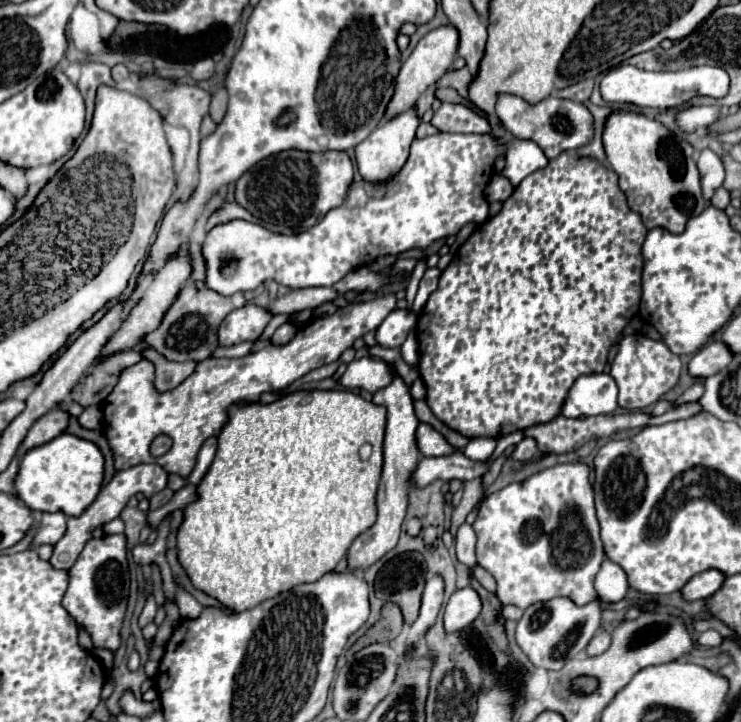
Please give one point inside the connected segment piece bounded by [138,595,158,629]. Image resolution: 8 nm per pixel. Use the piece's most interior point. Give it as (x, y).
(149, 611)

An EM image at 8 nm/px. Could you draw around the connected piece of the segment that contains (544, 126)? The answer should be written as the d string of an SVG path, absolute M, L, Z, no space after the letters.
M502 94L502 96L498 96L496 114L498 114L500 122L504 124L504 128L514 138L536 142L542 148L542 152L546 154L546 158L556 158L564 150L576 150L576 148L588 144L592 138L592 116L590 116L588 108L578 102L572 102L572 100L548 96L542 102L530 106L518 96Z

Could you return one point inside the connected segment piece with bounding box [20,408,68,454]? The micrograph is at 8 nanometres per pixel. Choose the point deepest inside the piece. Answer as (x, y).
(46, 428)

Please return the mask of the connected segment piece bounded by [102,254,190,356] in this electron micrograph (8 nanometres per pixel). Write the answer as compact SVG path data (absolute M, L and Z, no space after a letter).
M180 254L180 256L176 256L176 258L170 258L168 262L164 262L164 264L158 268L158 274L154 274L154 278L150 278L150 282L148 282L146 290L142 292L140 300L130 308L126 320L120 324L120 328L116 330L116 334L114 334L114 336L110 338L110 342L106 344L102 356L114 354L114 352L118 352L118 350L126 350L126 348L130 348L130 346L142 342L142 334L148 334L150 330L158 328L158 322L162 320L162 314L168 310L170 302L174 302L178 290L186 284L188 276L190 276L190 262L188 262L188 258L186 258L184 254Z

